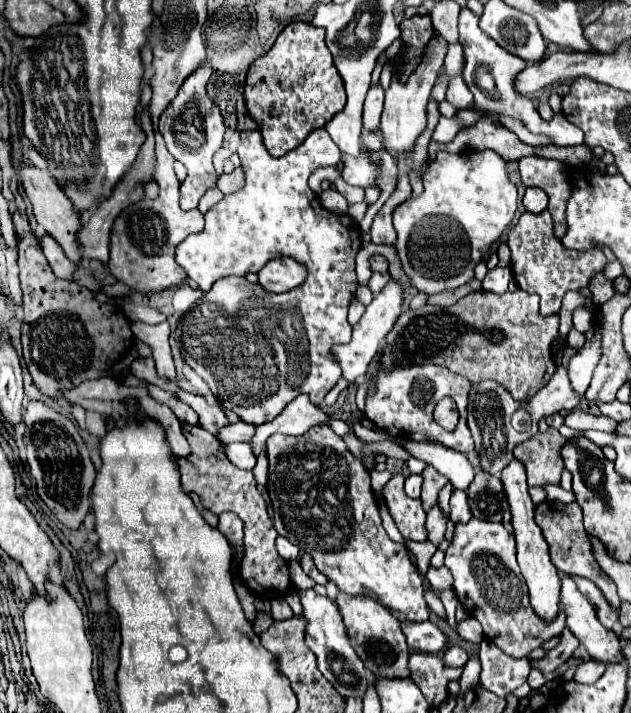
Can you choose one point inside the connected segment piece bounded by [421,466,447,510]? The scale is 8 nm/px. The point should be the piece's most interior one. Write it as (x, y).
(432, 481)

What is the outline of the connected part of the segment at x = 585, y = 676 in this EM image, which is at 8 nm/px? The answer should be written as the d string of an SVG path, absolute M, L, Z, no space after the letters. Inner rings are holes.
M587 660L579 664L575 672L575 680L581 684L593 684L599 680L599 676L605 672L605 664L599 664L597 660Z

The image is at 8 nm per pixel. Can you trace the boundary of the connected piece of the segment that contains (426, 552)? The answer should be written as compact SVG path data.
M407 542L407 548L417 556L419 572L425 574L427 568L429 568L431 556L437 552L437 546L435 544L429 544L429 542Z

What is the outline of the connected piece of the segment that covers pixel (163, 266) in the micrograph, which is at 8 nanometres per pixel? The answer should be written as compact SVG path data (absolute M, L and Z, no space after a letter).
M155 132L155 166L153 180L159 186L159 196L127 206L117 216L111 234L111 274L139 292L159 292L183 282L185 270L175 262L175 248L189 234L201 232L203 228L203 214L199 210L183 212L179 206L179 180L173 172L173 156L165 148L165 140L159 132Z

